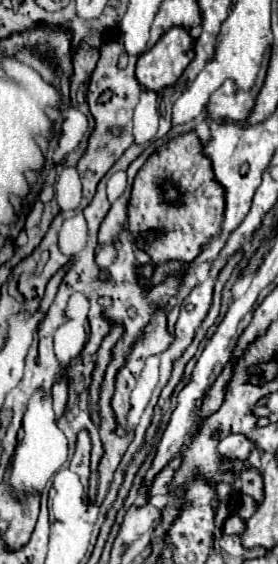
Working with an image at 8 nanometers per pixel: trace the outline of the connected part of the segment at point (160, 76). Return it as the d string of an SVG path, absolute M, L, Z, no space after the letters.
M175 28L163 34L159 42L139 56L135 78L143 90L161 92L173 86L187 64L193 60L193 38L187 30Z

